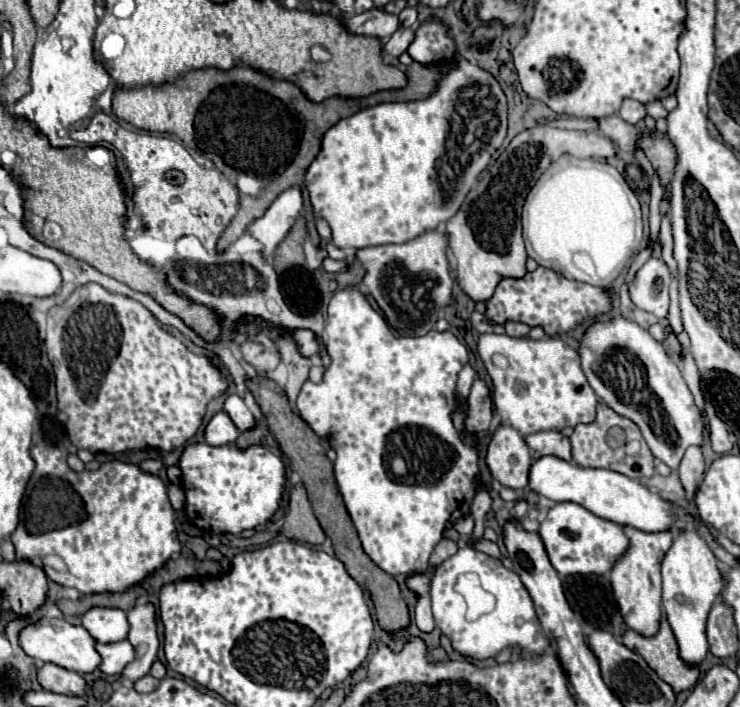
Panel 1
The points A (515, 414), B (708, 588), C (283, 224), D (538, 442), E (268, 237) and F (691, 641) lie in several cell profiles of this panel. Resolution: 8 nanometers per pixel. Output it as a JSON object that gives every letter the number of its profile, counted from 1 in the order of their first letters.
{"A":1,"B":2,"C":3,"D":4,"E":3,"F":2}

